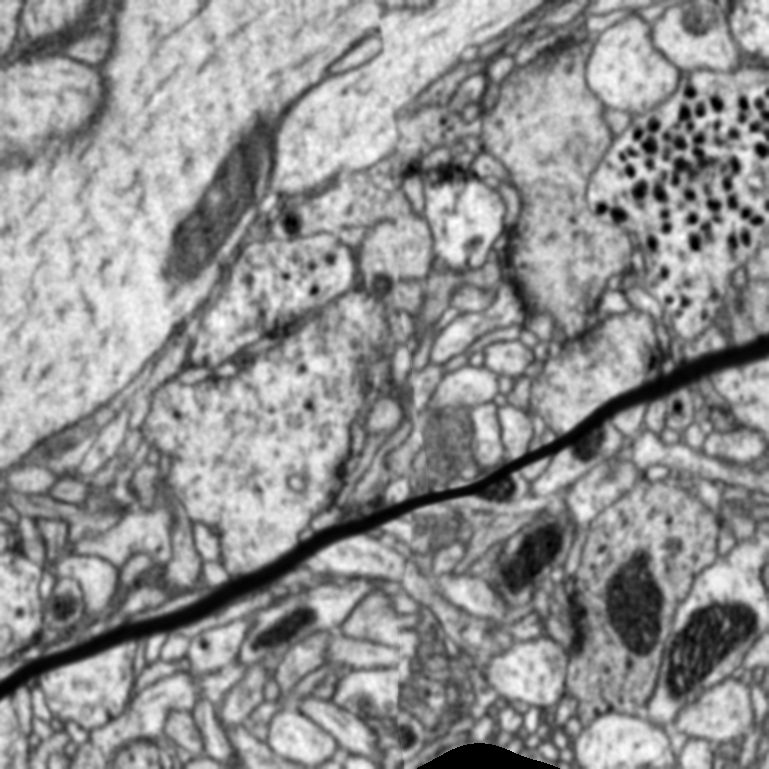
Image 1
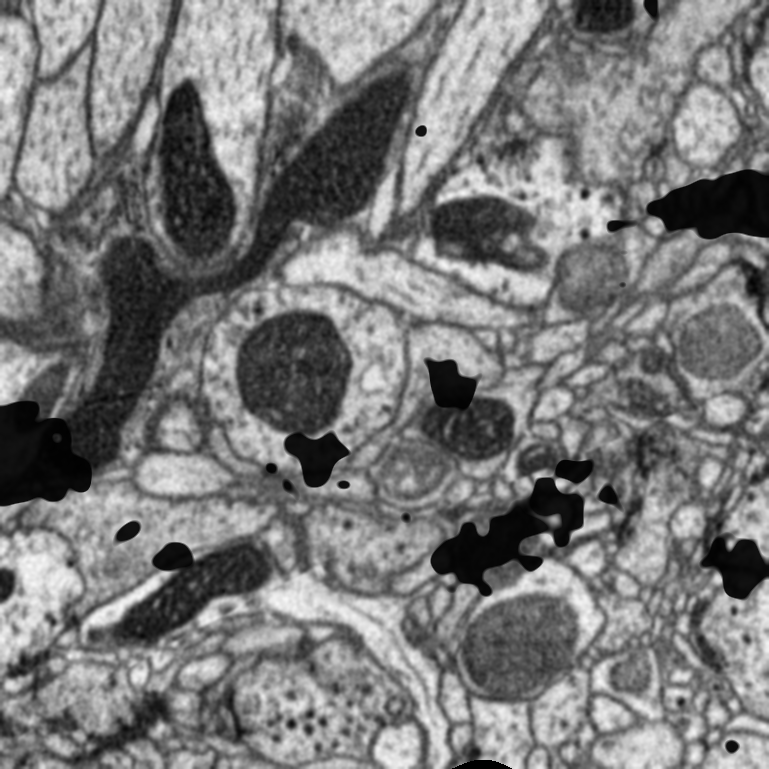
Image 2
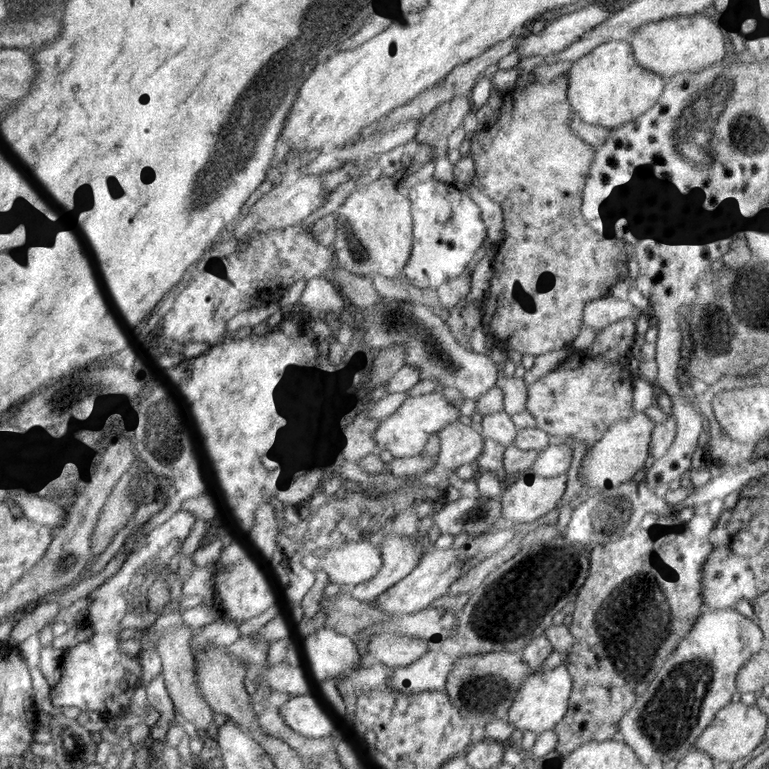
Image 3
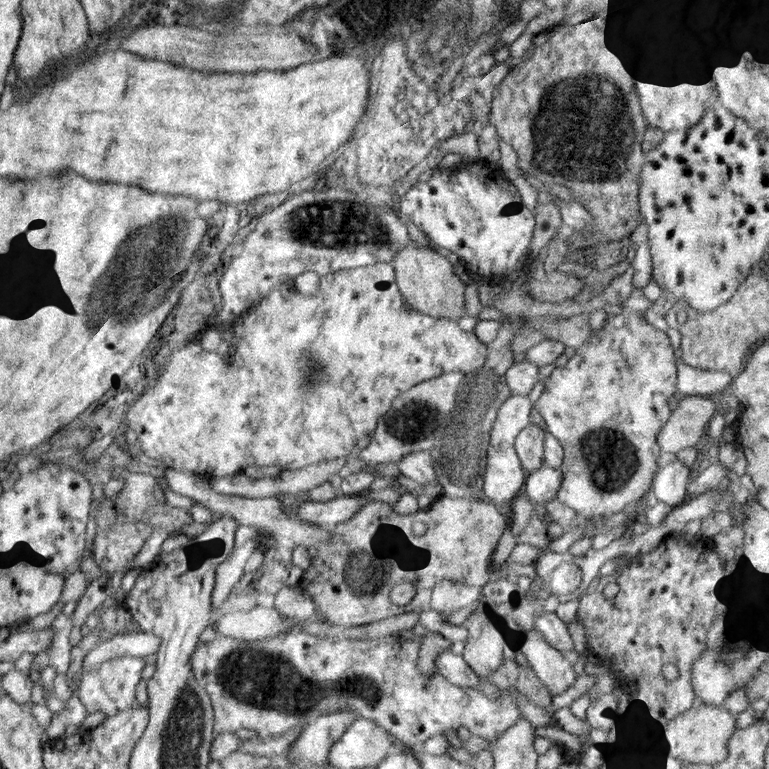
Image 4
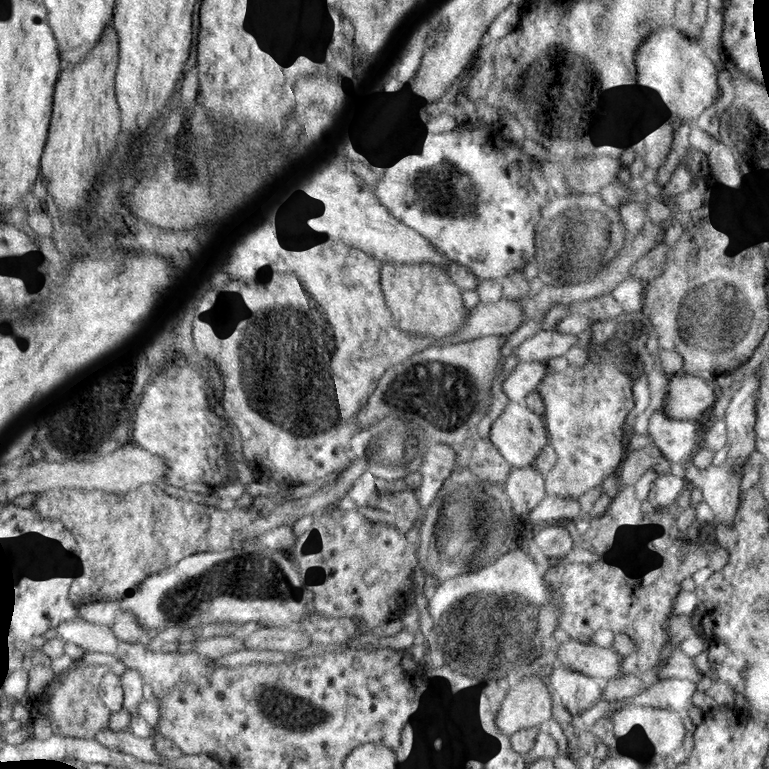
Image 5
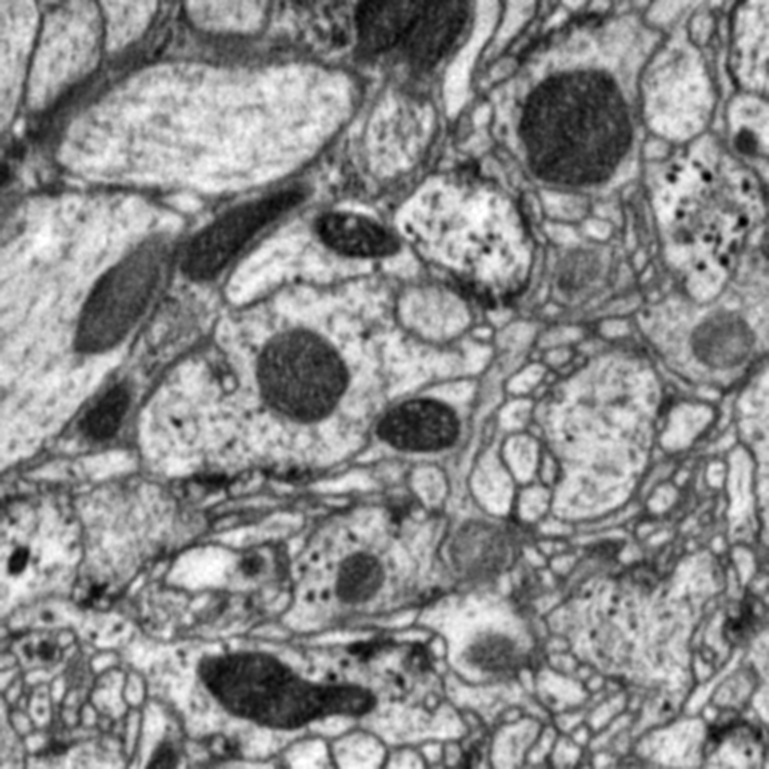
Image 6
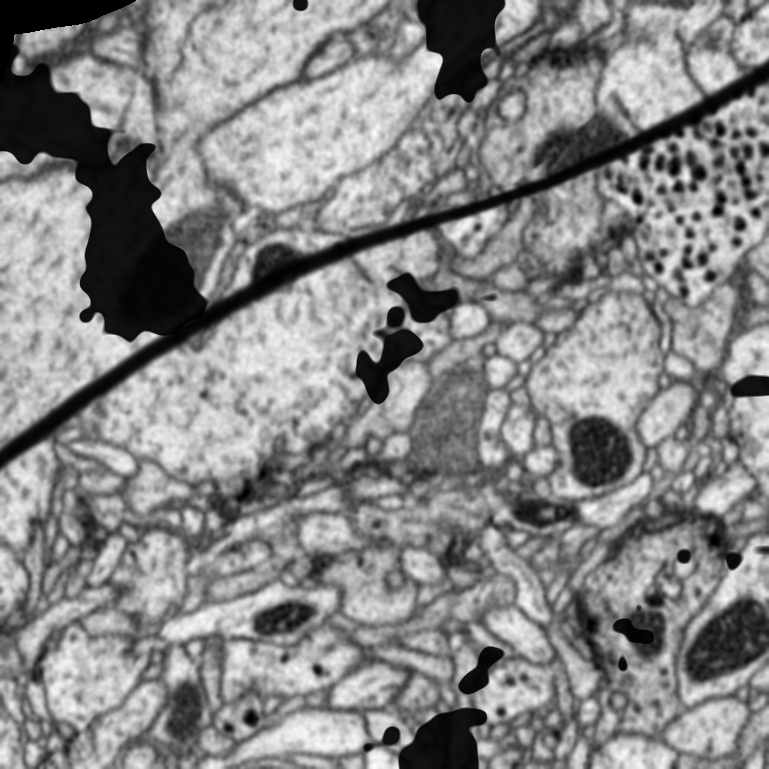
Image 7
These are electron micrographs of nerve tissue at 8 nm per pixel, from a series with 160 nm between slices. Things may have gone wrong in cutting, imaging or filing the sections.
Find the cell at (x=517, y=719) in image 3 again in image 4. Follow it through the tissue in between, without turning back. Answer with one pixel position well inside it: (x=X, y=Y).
(x=271, y=685)

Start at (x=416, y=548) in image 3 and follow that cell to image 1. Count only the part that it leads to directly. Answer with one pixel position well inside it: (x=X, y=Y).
(x=293, y=618)

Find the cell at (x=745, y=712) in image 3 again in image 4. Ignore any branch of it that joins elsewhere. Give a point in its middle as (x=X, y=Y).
(x=701, y=735)

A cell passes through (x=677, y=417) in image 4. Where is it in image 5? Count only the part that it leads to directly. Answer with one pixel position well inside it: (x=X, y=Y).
(x=688, y=397)

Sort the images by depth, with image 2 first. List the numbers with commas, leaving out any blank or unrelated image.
2, 5, 6, 4, 7, 1, 3

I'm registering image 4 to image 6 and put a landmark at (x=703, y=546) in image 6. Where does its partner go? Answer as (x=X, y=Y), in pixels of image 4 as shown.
(x=714, y=539)

